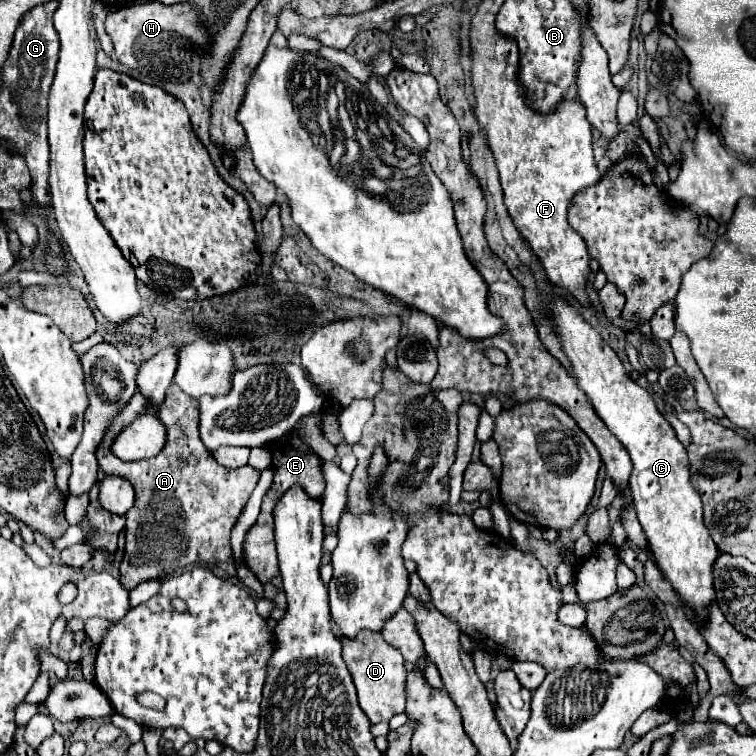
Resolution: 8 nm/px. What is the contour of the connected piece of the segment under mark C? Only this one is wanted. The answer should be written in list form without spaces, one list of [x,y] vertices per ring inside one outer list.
[[[553,298],[549,308],[557,318],[555,326],[559,338],[565,354],[571,360],[581,390],[587,394],[595,412],[627,448],[633,460],[629,488],[637,518],[647,536],[651,558],[661,570],[663,578],[669,580],[681,602],[691,610],[695,622],[705,624],[711,614],[711,604],[715,602],[713,564],[719,550],[703,524],[701,498],[689,482],[687,452],[681,448],[673,428],[657,410],[651,394],[629,378],[617,354],[581,318],[581,314],[559,298]]]

